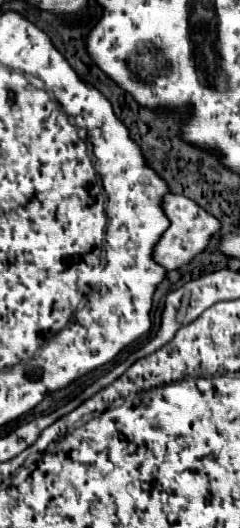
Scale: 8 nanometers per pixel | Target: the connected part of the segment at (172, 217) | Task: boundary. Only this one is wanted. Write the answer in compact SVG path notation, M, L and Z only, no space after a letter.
M167 193L167 197L163 197L163 211L167 213L167 219L171 225L163 233L159 243L155 245L153 257L159 265L163 265L163 269L171 271L171 269L185 265L187 261L191 261L195 255L199 255L207 247L211 235L219 231L219 221L211 213L195 205L191 199L183 195L173 195L173 193Z

